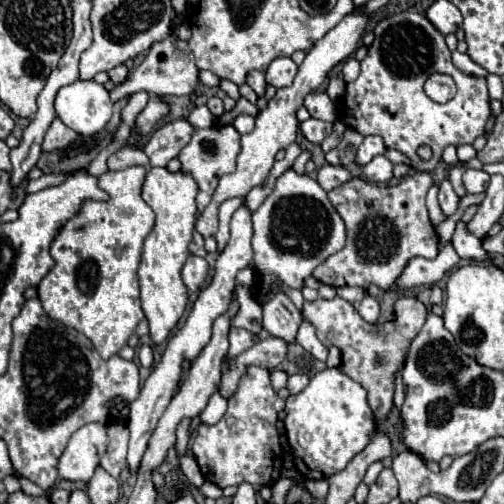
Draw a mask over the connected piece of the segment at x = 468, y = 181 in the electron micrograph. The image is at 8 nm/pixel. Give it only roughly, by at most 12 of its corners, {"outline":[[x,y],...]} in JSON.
{"outline":[[474,168],[464,170],[464,186],[470,194],[480,194],[490,182],[490,174]]}

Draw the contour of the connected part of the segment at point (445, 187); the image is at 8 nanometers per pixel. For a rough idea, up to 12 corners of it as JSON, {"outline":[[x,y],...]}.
{"outline":[[450,180],[440,184],[438,202],[446,218],[458,208]]}

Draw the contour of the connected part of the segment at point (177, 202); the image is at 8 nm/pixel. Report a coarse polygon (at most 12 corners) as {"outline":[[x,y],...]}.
{"outline":[[150,168],[142,198],[156,214],[140,262],[154,344],[182,318],[180,270],[196,222],[190,174]]}

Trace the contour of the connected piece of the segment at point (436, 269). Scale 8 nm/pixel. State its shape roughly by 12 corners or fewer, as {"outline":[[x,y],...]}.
{"outline":[[448,242],[434,260],[412,258],[394,288],[436,284],[458,262]]}

